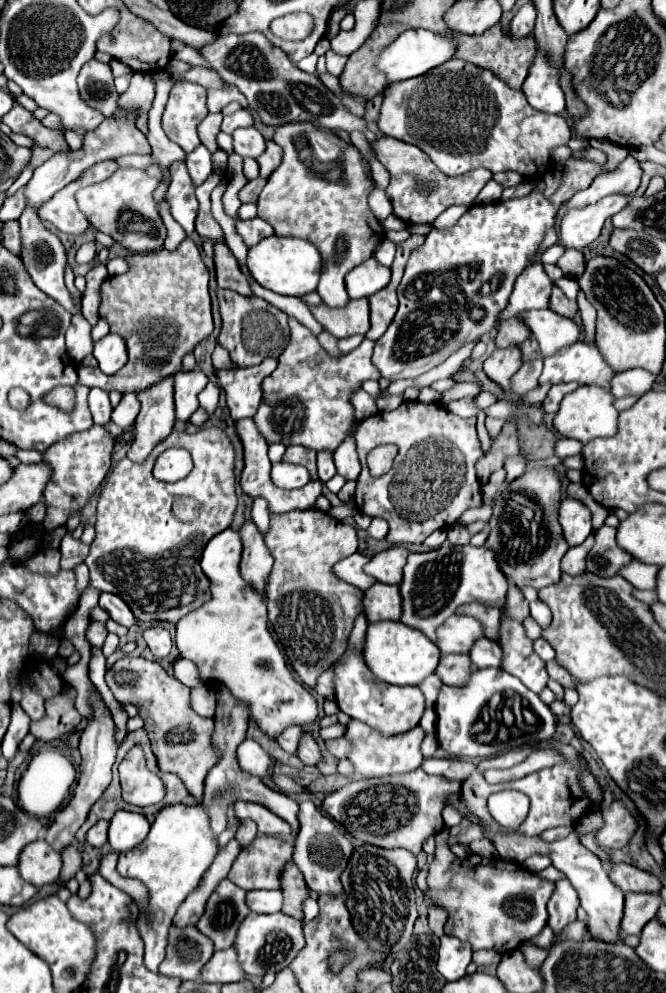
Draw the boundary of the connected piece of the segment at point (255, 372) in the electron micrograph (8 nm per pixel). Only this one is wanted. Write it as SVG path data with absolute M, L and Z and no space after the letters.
M262 360L258 366L236 368L236 370L214 370L222 390L226 392L226 404L232 420L252 418L254 408L258 408L262 400L260 382L266 376L266 368L276 368L278 360Z

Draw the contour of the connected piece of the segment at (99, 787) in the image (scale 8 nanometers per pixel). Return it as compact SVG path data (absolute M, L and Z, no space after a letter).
M94 688L92 694L90 694L90 710L92 714L88 716L88 726L84 728L82 732L82 738L80 738L80 756L82 756L82 762L80 762L80 774L78 774L78 782L76 782L76 788L74 788L74 794L70 798L70 802L56 814L54 822L50 824L48 832L46 832L46 842L56 850L56 852L62 852L66 846L72 846L74 844L74 834L76 830L84 824L92 804L104 794L104 790L108 788L110 780L112 780L112 764L114 764L114 758L116 758L116 724L106 708L106 704L102 702L98 690Z

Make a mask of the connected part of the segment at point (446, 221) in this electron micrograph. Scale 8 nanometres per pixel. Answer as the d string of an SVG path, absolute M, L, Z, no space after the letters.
M452 206L450 210L446 210L446 212L434 222L434 226L436 226L436 228L450 228L450 226L454 226L454 224L460 220L460 216L462 216L466 210L468 210L468 208Z

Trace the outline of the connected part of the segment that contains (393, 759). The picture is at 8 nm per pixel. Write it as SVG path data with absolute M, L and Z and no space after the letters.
M352 720L348 724L346 736L352 740L354 748L350 752L350 762L356 766L356 774L364 776L364 778L374 778L374 776L390 776L390 774L404 774L404 772L412 772L416 768L420 768L422 764L422 752L420 752L420 744L424 740L424 730L420 726L416 726L410 732L398 734L398 736L382 736L380 732L368 728L366 724Z

